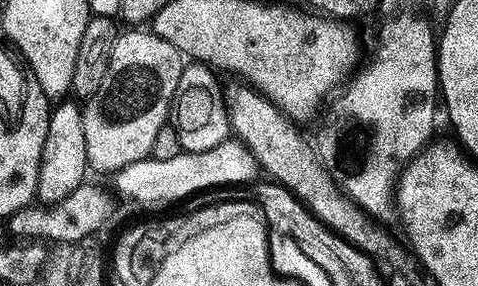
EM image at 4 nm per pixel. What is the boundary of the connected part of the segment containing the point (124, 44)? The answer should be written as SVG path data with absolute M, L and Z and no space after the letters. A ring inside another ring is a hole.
M131 28L128 32L120 33L113 44L113 56L109 60L109 72L105 80L101 80L101 88L92 98L82 103L83 132L85 134L85 152L87 164L92 171L124 170L129 164L139 162L148 157L157 138L157 132L169 122L169 115L173 110L175 93L179 77L185 65L184 55L180 54L169 40L161 40L154 32L147 28Z

